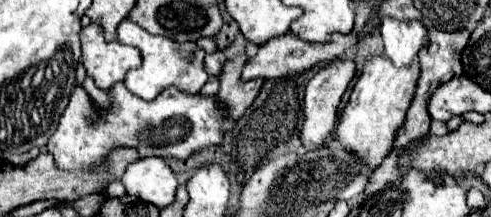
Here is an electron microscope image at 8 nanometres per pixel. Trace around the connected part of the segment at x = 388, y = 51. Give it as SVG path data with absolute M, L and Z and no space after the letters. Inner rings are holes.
M383 16L381 36L385 42L385 56L395 66L409 66L427 42L427 28L419 20L397 20Z

